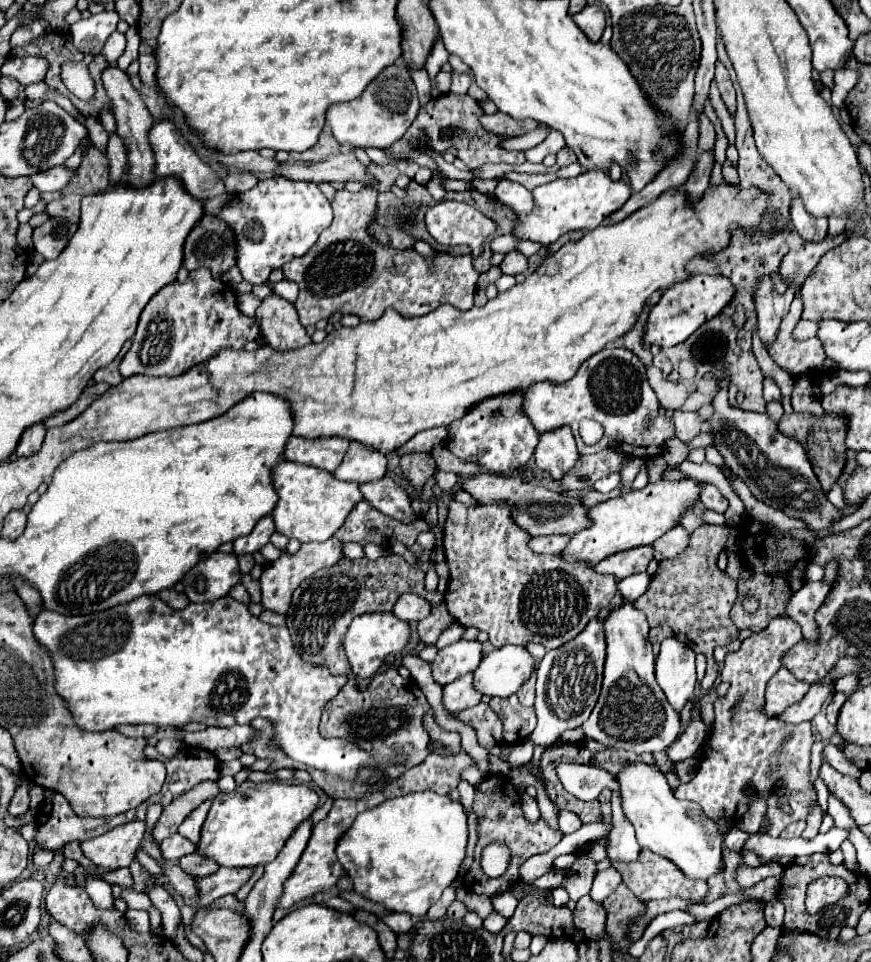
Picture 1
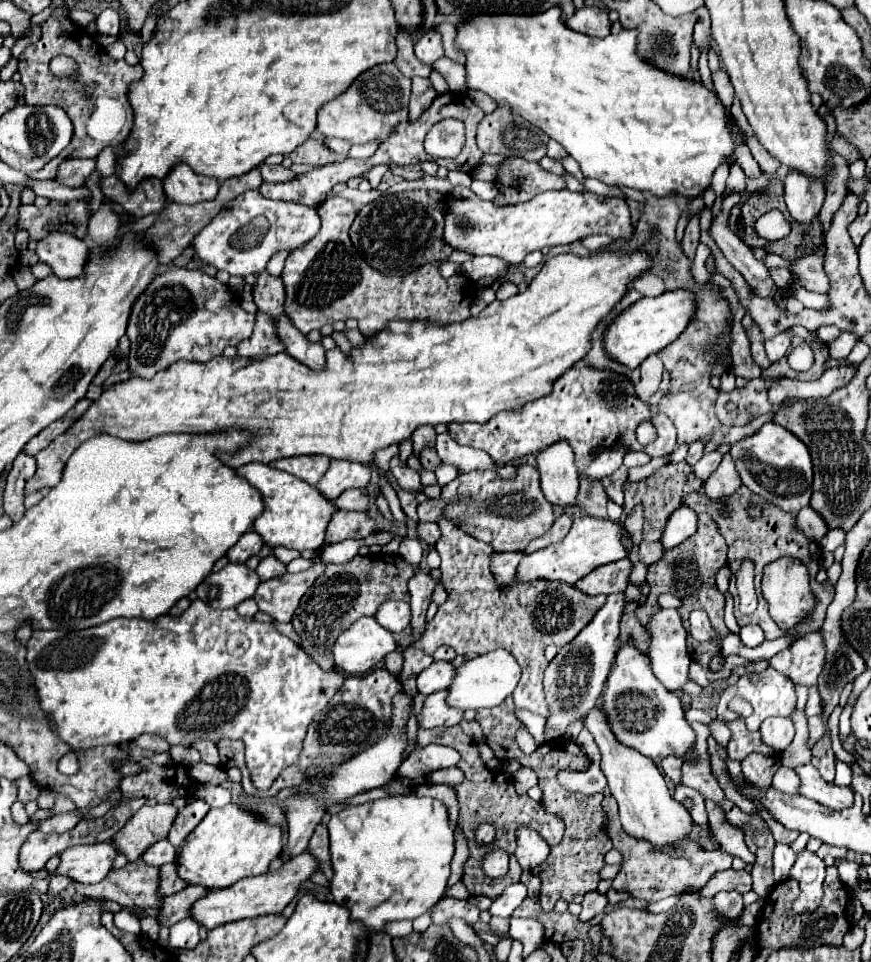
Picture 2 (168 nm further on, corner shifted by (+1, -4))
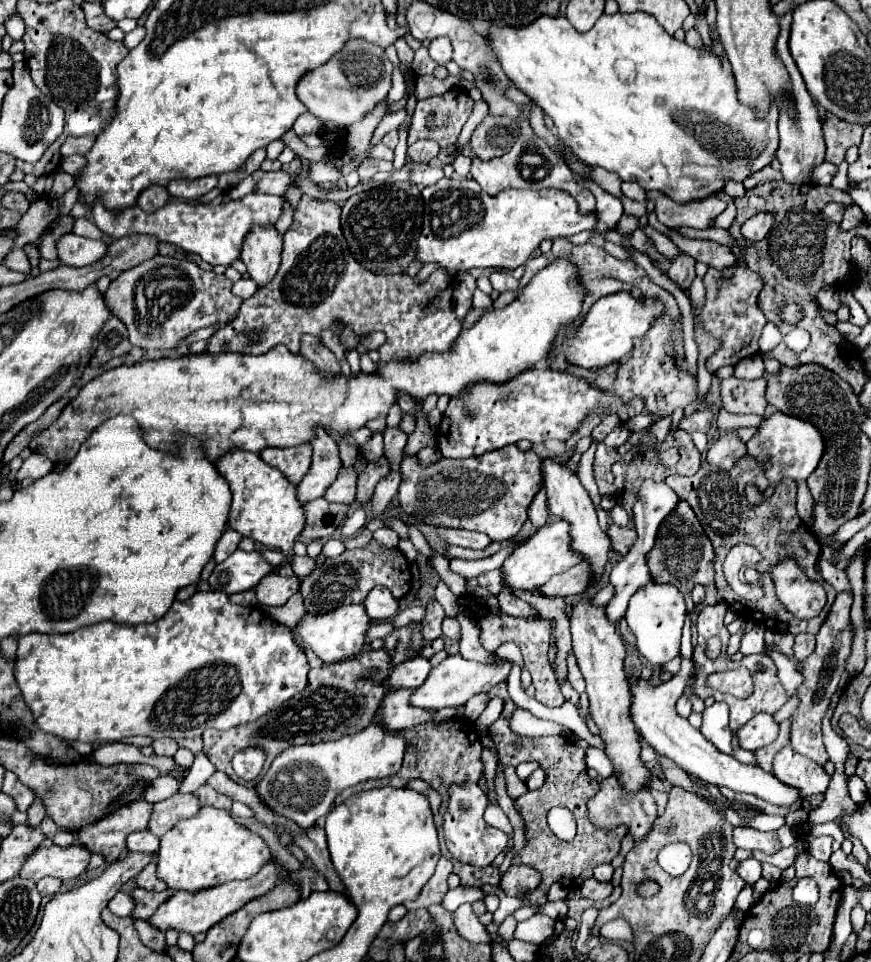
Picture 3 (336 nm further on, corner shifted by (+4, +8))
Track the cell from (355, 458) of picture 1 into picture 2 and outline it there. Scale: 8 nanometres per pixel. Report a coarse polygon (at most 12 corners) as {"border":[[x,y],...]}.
{"border":[[332,460],[316,484],[328,498],[366,488],[370,466]]}

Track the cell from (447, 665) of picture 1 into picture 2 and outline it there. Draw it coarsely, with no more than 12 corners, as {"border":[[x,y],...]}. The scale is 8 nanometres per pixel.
{"border":[[446,660],[432,662],[418,674],[418,692],[450,688],[456,666]]}

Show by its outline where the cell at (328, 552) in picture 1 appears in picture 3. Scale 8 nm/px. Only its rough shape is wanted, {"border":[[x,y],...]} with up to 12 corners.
{"border":[[277,572],[255,588],[265,606],[283,606],[297,590],[297,578]]}

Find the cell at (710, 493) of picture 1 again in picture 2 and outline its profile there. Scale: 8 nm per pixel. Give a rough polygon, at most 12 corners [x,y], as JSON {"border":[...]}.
{"border":[[730,454],[704,482],[710,500],[724,500],[742,482]]}

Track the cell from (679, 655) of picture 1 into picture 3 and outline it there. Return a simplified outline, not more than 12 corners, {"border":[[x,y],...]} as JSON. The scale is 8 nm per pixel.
{"border":[[649,582],[631,596],[625,622],[639,654],[663,666],[679,656],[685,598]]}

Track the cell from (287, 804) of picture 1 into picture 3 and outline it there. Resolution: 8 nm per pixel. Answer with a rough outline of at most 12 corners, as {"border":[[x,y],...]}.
{"border":[[217,808],[161,838],[157,878],[197,892],[255,876],[269,846]]}

